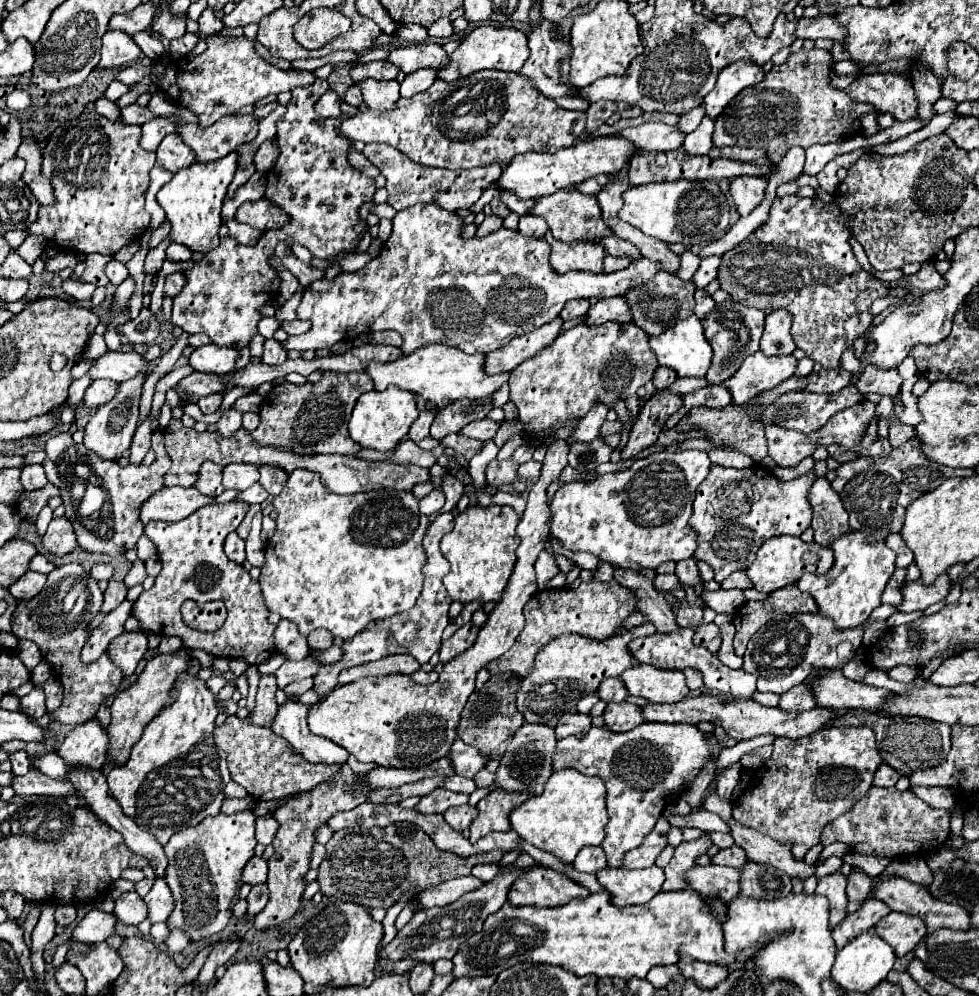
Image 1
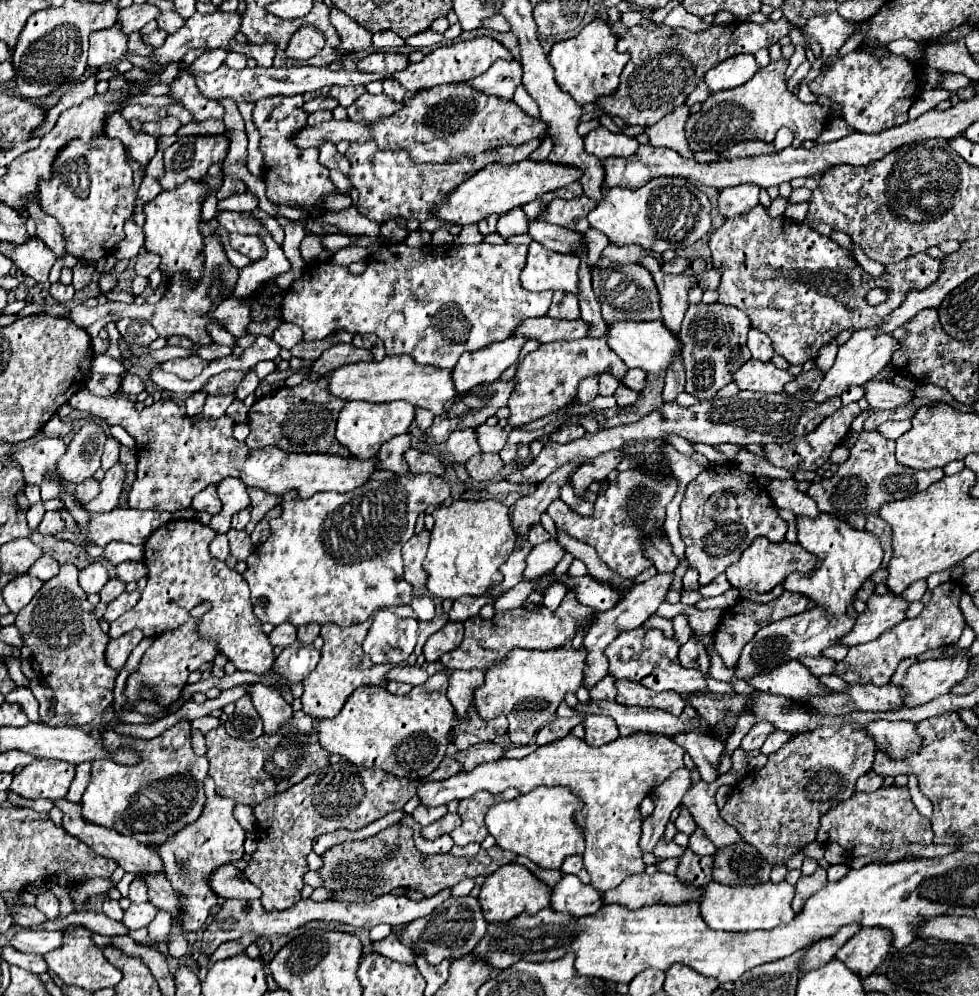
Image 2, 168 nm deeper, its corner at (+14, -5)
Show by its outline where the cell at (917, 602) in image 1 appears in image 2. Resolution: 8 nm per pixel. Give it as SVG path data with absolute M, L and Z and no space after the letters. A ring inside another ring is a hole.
M888 592L884 596L872 594L866 606L868 608L858 616L854 628L840 638L840 644L856 646L856 644L864 644L878 638L882 632L886 632L888 628L896 626L900 620L906 618L908 602Z

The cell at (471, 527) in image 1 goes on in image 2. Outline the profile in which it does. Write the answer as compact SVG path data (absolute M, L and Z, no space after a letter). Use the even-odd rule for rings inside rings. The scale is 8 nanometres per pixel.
M454 500L450 506L436 508L432 516L436 524L424 560L428 592L452 600L458 600L460 596L484 596L502 580L498 568L514 552L516 534L512 530L508 506L498 500Z

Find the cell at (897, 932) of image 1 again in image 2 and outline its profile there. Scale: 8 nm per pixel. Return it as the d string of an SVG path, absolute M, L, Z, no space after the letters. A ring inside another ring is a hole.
M864 928L836 952L836 958L854 974L866 978L882 964L890 946L888 936L884 936L880 928Z

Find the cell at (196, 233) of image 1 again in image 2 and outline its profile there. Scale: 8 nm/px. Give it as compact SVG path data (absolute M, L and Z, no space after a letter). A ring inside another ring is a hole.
M186 180L184 184L176 186L172 192L160 192L152 202L144 206L144 214L146 214L144 248L162 258L160 272L166 278L172 278L174 274L182 274L192 284L196 284L202 278L204 240L198 232L202 194L204 194L204 182Z

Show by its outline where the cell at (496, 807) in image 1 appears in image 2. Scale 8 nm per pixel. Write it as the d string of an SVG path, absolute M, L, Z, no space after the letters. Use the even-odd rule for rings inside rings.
M508 788L500 796L492 796L490 792L476 792L474 796L460 800L458 814L462 818L462 824L450 832L452 840L458 846L466 846L470 842L482 842L488 836L484 816L490 806L494 806L500 800L512 800L519 795L515 788Z

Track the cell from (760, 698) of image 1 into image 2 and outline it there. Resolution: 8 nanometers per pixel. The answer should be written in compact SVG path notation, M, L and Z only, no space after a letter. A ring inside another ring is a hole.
M706 676L707 679L707 691L716 694L732 694L734 692L733 687L729 683L716 681L713 678Z

